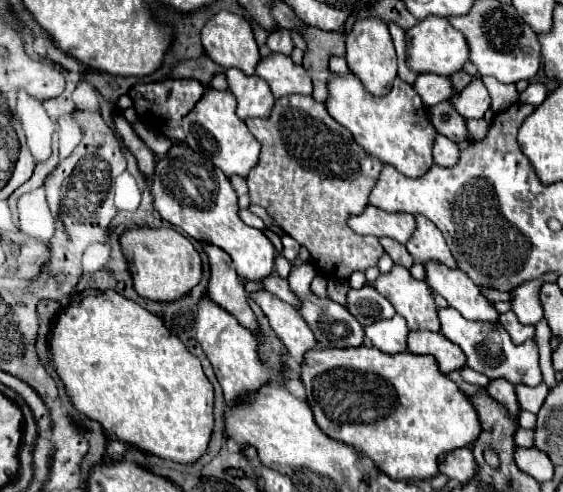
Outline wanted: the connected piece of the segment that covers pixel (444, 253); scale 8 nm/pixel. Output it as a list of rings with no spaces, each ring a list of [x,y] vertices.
[[[419,214],[415,218],[417,218],[417,232],[413,232],[413,236],[407,242],[407,250],[411,252],[411,256],[417,262],[439,260],[449,268],[457,268],[457,262],[439,228],[427,218],[421,218]]]

